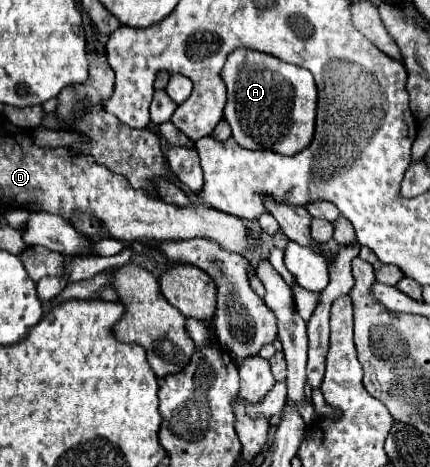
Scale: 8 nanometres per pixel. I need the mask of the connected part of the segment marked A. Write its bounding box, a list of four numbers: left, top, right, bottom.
[223,49,317,155]

